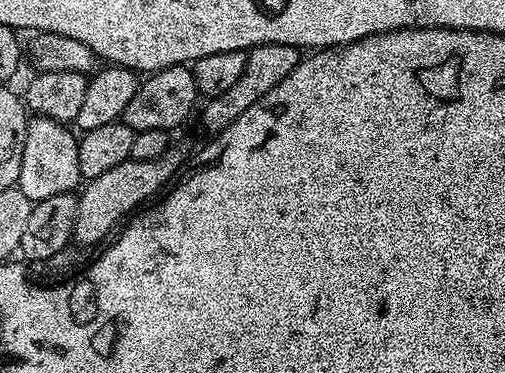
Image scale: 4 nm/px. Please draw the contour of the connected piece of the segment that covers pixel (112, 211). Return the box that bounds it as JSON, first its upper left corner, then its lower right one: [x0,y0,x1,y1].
[72,147,186,246]

